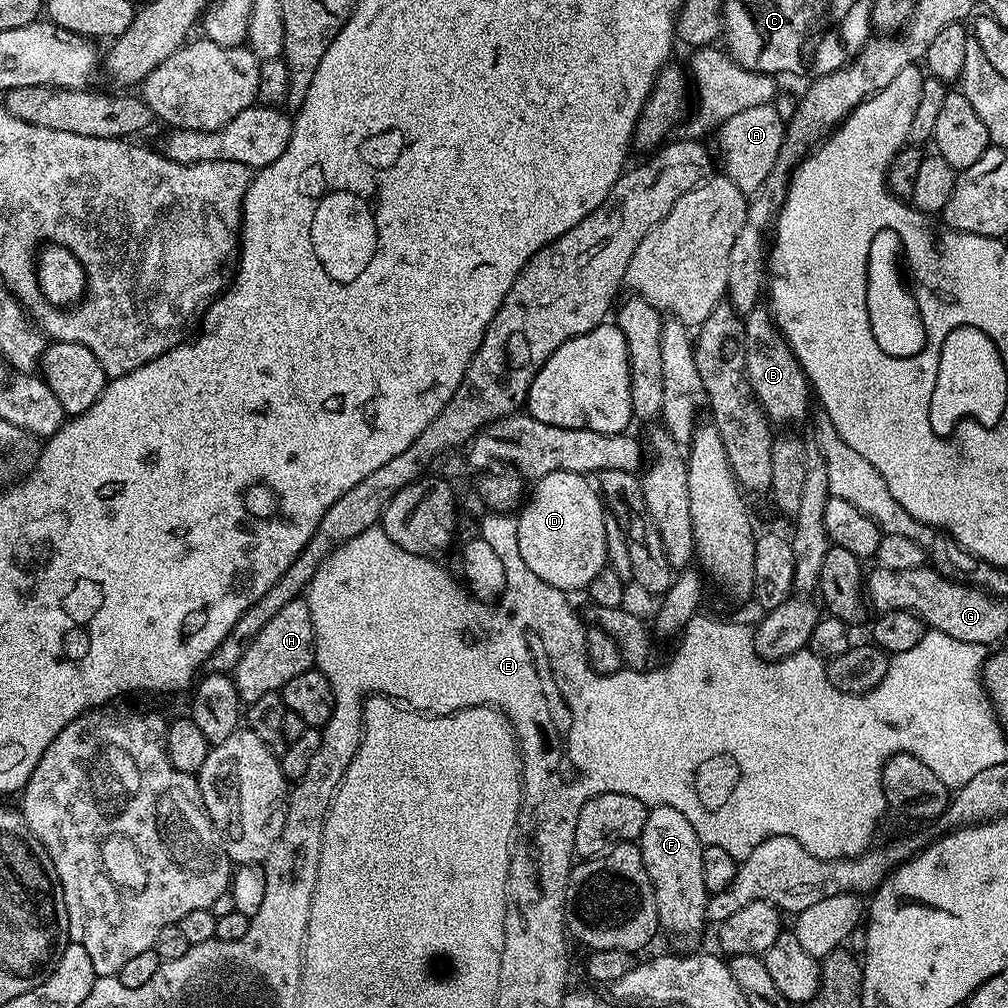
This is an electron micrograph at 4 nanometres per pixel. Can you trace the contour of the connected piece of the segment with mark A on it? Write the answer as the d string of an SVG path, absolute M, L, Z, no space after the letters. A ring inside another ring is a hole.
M769 103L742 110L725 120L716 132L718 135L716 154L719 163L720 160L722 162L721 169L747 196L757 192L766 176L770 174L783 142L786 124L774 107L775 105Z

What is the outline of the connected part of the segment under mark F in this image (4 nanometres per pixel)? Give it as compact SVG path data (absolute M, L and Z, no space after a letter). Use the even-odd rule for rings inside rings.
M658 804L648 809L646 826L642 826L639 841L642 862L652 879L652 889L656 899L656 909L660 919L660 928L663 931L673 932L676 936L692 936L700 932L708 920L708 898L710 893L706 890L706 882L702 882L702 854L705 845L700 843L698 834L685 816L674 806Z

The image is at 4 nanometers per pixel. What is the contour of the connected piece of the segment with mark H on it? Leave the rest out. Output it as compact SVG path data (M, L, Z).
M297 598L286 602L286 606L282 606L282 610L278 610L278 614L274 614L274 618L270 618L270 622L266 622L266 626L262 626L262 630L258 630L256 637L244 647L242 658L234 670L237 694L245 705L258 702L262 694L279 692L286 686L286 682L290 682L290 678L298 678L298 674L313 667L315 658L316 639L314 638L314 626L310 622L310 606L307 599Z

